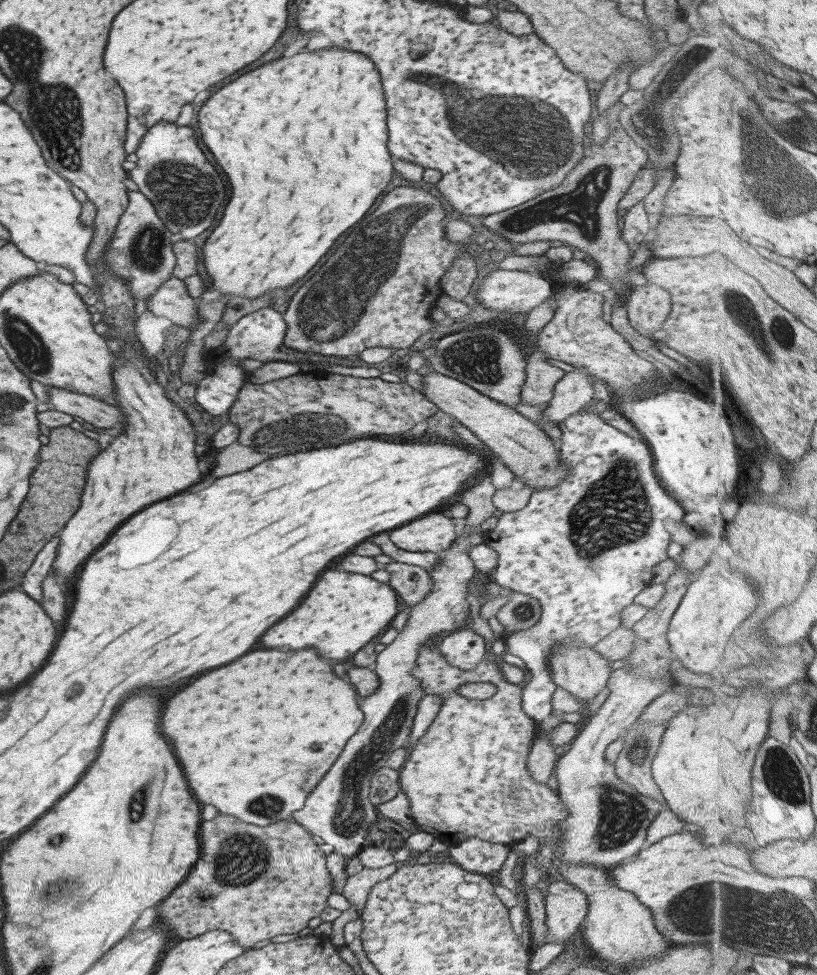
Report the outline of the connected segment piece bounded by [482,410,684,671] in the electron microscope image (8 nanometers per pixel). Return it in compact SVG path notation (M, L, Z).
M580 410L570 417L562 420L560 423L560 430L562 431L562 446L560 448L560 461L564 465L568 465L570 474L568 477L560 482L555 488L534 490L529 504L527 507L522 508L514 513L504 513L498 520L494 529L484 532L482 536L482 543L488 545L498 553L498 565L496 569L490 573L490 578L500 584L500 586L508 586L512 590L518 590L522 594L528 594L532 598L536 598L540 602L541 618L539 623L532 626L532 628L526 628L526 630L520 630L518 633L504 634L503 639L505 641L505 652L514 654L518 658L526 663L526 668L533 671L542 666L545 666L551 656L554 647L558 643L562 643L562 640L572 639L568 643L576 643L576 645L590 645L594 646L598 641L602 640L605 636L608 636L612 630L616 630L620 626L620 612L632 604L634 596L640 594L640 590L644 586L650 584L650 578L652 578L652 566L656 566L658 562L666 560L668 554L668 542L670 542L670 534L664 530L664 518L670 516L672 520L682 520L684 516L684 510L680 508L680 504L666 494L666 490L658 484L660 482L655 476L655 470L653 468L654 460L651 454L651 449L644 440L635 440L629 435L616 429L614 426L607 424L604 419L601 419L598 415L586 411Z

